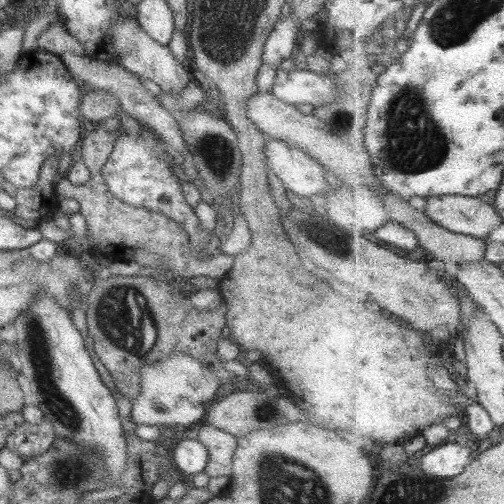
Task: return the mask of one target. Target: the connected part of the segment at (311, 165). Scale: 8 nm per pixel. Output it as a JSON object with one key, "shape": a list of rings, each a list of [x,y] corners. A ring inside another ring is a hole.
{"shape":[[[271,139],[269,143],[265,140],[264,157],[268,168],[295,198],[309,198],[323,193],[327,187],[325,178],[329,184],[333,181],[314,158],[280,140]]]}

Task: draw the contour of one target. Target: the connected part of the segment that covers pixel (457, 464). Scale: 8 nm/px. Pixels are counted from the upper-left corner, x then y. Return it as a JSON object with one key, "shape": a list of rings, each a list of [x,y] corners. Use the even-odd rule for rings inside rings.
{"shape":[[[443,442],[413,464],[421,462],[419,466],[422,467],[427,476],[455,478],[467,468],[473,458],[475,456],[469,446],[461,446],[457,442]]]}

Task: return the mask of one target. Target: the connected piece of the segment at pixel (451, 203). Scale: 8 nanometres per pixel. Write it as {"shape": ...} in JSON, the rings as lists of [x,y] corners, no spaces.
{"shape":[[[461,195],[429,197],[424,212],[433,222],[456,234],[485,240],[503,224],[503,218],[490,200]]]}

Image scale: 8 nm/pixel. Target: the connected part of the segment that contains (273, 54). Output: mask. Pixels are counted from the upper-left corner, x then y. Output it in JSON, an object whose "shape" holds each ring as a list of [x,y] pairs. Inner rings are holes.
{"shape":[[[289,16],[283,20],[277,20],[273,30],[265,39],[261,60],[262,64],[268,64],[272,68],[281,68],[282,61],[292,58],[291,52],[297,44],[297,28],[299,24]]]}

